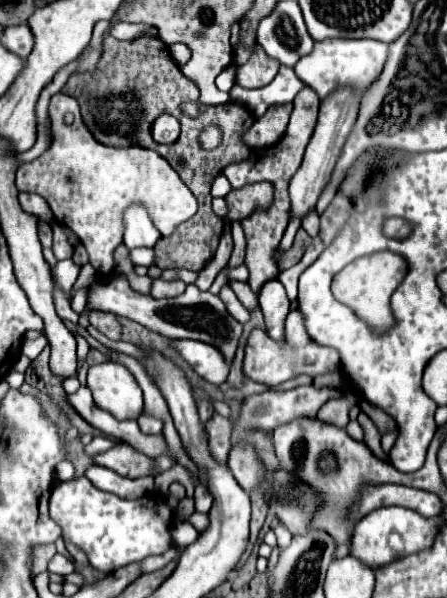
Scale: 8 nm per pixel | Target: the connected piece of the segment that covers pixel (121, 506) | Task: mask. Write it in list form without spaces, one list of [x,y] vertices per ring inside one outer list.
[[[85,476],[61,482],[51,492],[49,514],[63,528],[63,538],[79,546],[89,556],[91,566],[105,574],[171,548],[171,510],[163,500],[123,500],[95,488]]]

